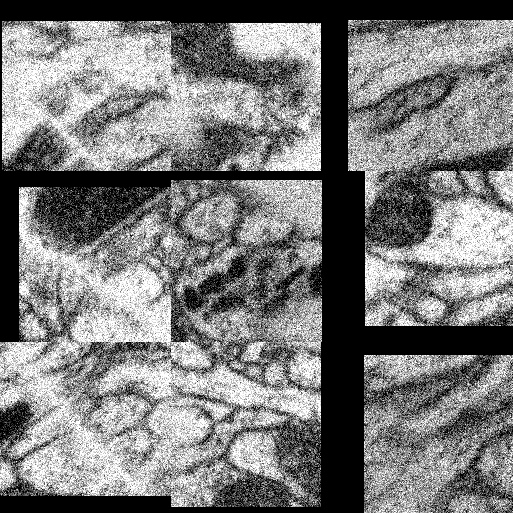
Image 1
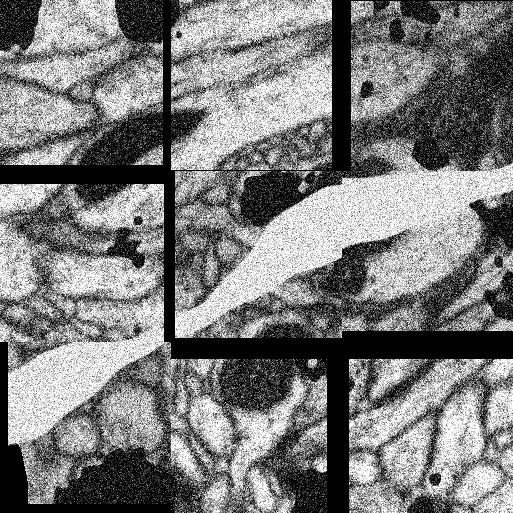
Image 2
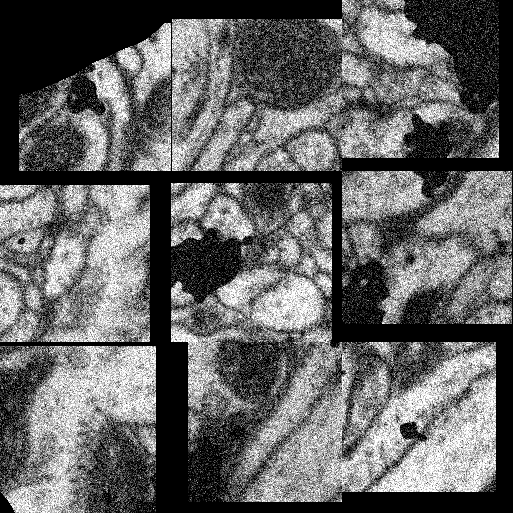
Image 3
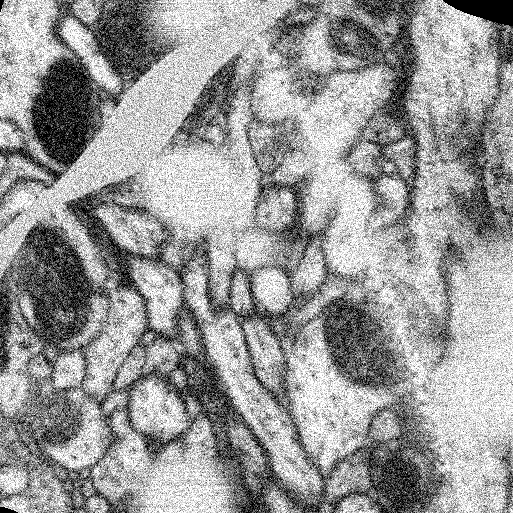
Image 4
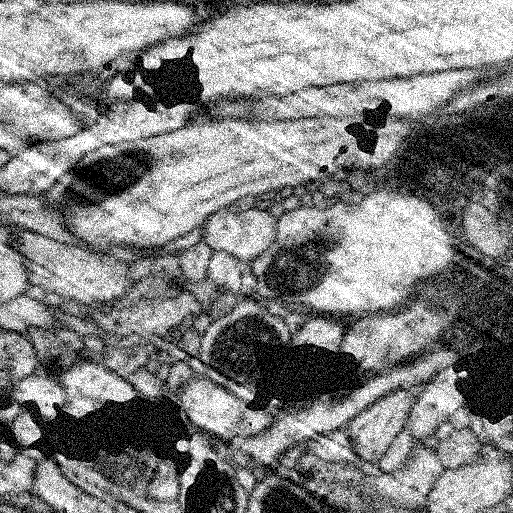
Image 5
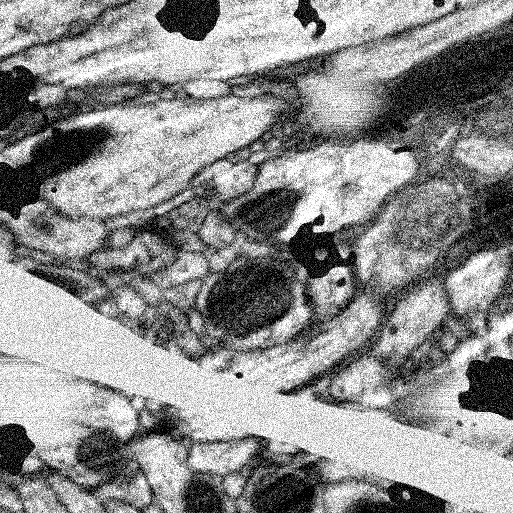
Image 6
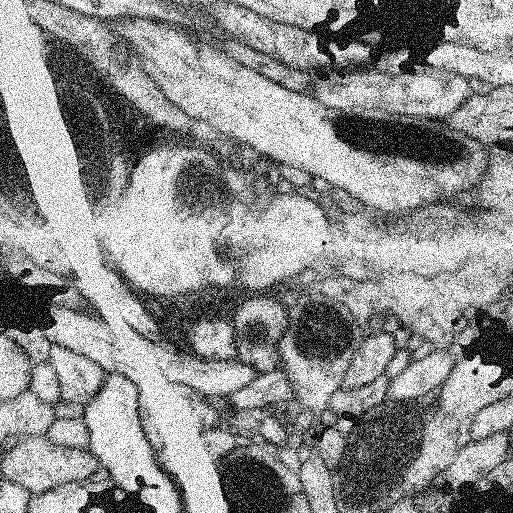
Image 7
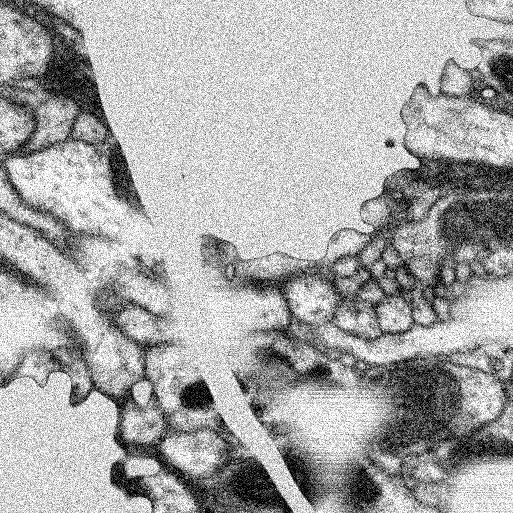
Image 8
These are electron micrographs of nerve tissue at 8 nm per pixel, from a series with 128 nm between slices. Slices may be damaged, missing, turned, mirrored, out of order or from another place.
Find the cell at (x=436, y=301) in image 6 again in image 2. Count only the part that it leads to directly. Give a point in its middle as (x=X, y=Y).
(x=406, y=460)

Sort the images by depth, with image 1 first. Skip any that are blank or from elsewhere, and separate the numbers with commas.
1, 8, 4, 3, 7, 2, 5, 6

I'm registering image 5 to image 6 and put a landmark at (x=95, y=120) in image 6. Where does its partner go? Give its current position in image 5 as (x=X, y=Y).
(x=118, y=155)

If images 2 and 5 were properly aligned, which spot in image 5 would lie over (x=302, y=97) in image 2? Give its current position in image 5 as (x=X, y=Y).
(x=316, y=154)

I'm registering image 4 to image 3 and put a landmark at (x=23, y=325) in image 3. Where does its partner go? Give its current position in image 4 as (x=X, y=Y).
(x=194, y=422)

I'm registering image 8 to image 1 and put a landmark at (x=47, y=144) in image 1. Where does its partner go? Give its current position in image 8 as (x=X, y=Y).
(x=505, y=65)

